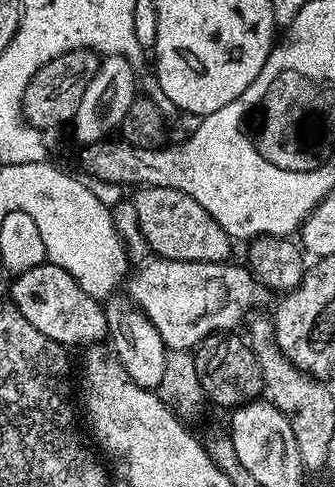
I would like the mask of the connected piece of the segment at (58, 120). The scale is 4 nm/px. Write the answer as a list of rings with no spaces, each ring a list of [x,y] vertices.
[[[77,49],[65,52],[64,55],[57,56],[40,67],[29,80],[22,96],[23,118],[26,123],[39,131],[54,129],[64,123],[69,124],[79,110],[84,92],[93,84],[100,65],[101,58],[95,50]]]

